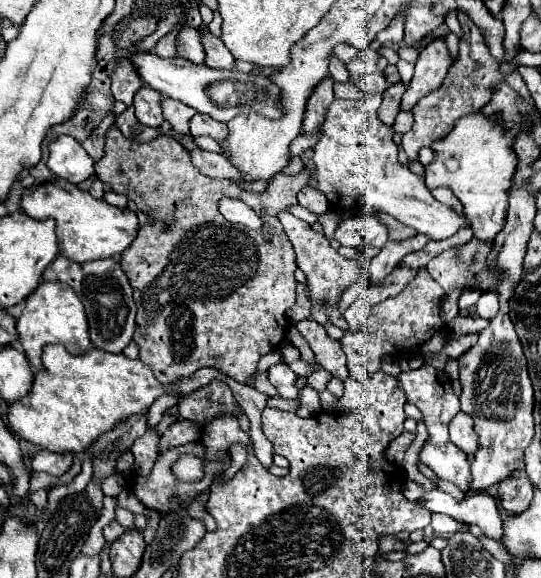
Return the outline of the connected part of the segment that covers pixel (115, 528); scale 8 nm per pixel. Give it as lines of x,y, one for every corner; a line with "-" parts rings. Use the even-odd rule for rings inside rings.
113,521
112,523
109,523
109,525
103,527
103,537
105,537
107,541
115,541
121,533
125,533
126,531
128,531
128,529
119,525
116,521

